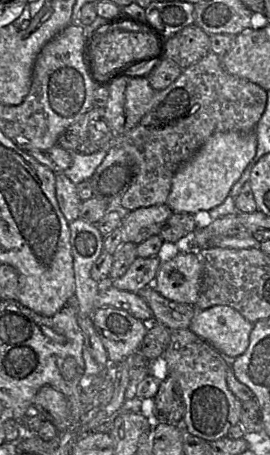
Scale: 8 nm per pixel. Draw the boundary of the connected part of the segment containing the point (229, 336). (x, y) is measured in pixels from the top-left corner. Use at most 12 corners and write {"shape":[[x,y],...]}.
{"shape":[[230,306],[197,311],[189,330],[232,360],[253,324]]}

